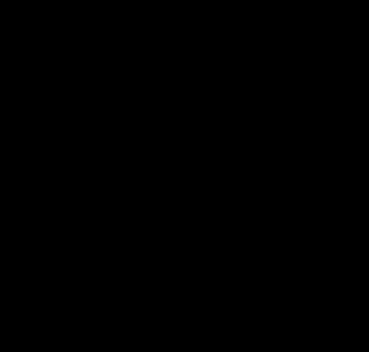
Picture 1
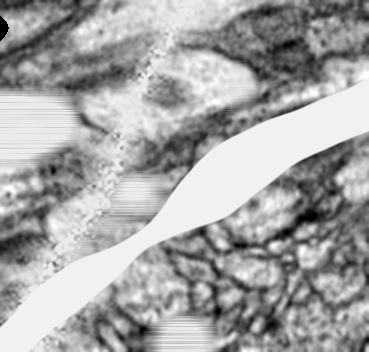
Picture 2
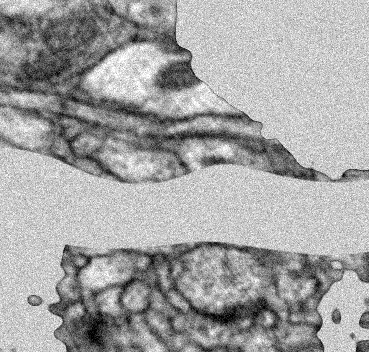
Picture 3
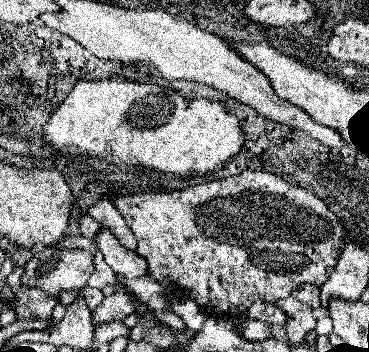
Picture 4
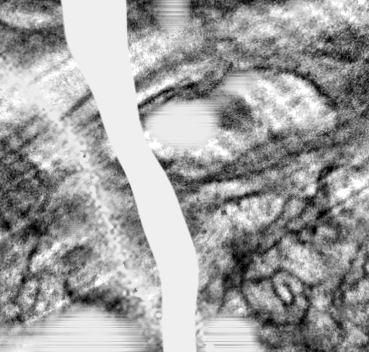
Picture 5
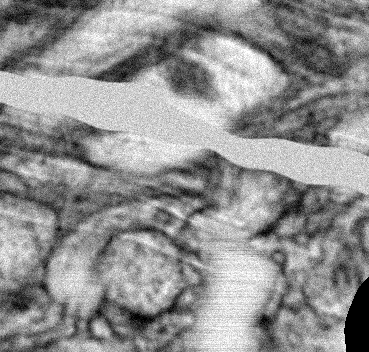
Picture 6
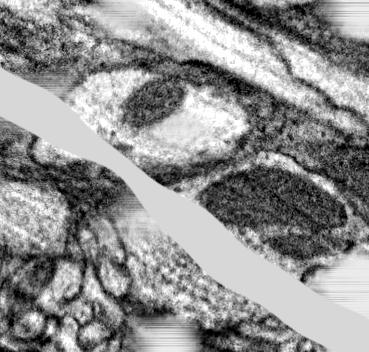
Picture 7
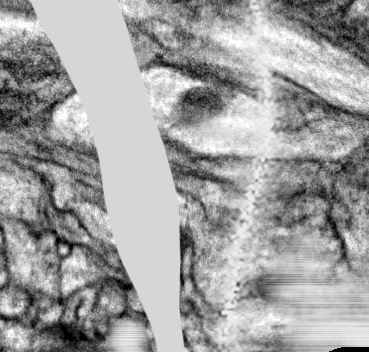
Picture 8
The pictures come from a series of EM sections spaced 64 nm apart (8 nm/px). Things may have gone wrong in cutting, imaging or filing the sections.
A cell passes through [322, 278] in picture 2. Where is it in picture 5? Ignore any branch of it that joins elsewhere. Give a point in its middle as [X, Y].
[365, 290]

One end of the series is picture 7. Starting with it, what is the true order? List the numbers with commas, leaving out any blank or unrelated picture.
7, 4, 5, 8, 3, 6, 2

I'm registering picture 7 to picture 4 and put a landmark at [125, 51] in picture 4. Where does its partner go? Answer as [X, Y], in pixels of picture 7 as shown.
[139, 31]

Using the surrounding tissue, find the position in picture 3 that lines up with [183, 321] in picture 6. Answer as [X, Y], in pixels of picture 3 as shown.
[181, 322]

